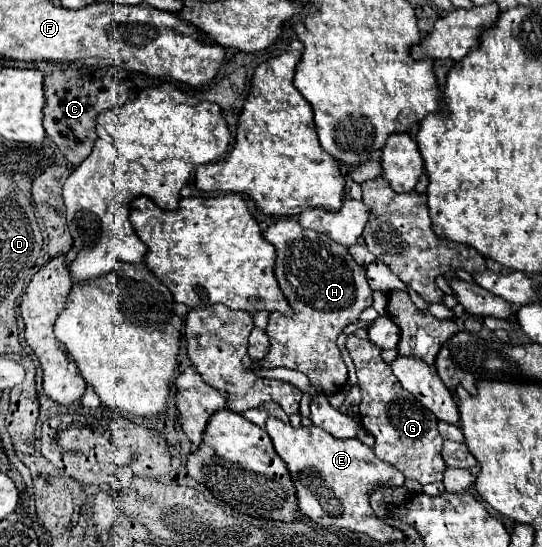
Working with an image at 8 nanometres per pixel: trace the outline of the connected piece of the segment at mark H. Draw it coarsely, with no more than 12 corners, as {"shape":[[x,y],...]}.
{"shape":[[278,219],[274,275],[294,313],[262,369],[318,393],[348,381],[336,337],[372,305],[366,269],[324,233]]}

